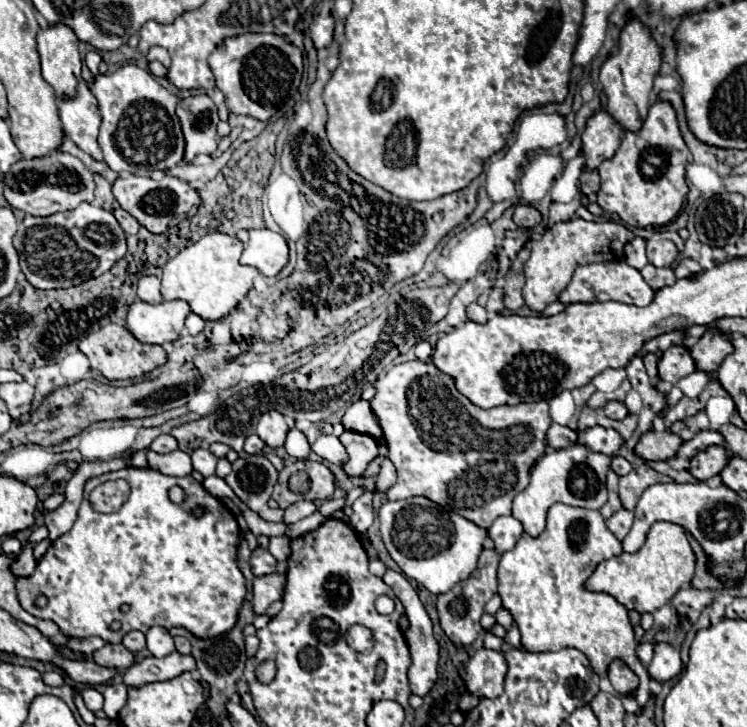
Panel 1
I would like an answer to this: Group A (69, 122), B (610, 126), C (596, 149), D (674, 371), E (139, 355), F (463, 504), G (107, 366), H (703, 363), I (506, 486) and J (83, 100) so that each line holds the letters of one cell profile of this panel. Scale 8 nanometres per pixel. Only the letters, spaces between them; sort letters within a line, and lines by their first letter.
A J
B C
D
E G
F I
H

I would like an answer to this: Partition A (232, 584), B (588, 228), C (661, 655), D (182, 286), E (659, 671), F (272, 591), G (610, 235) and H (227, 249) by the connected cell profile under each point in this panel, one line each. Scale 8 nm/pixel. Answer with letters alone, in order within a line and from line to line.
A
B G
C E
D H
F

